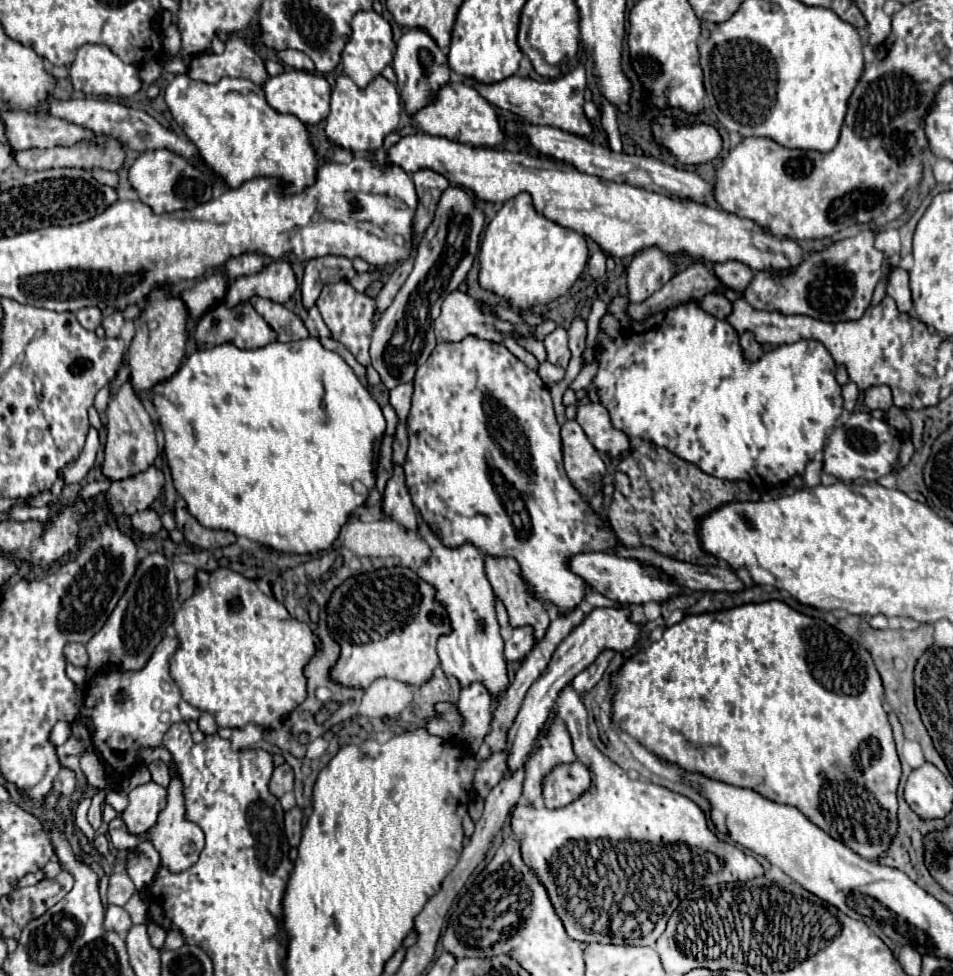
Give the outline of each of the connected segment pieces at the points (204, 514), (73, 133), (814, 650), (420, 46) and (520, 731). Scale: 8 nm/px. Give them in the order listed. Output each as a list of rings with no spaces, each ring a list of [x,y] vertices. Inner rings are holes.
[[[307,338],[299,342],[271,342],[269,346],[261,346],[257,350],[241,350],[231,342],[213,348],[197,348],[193,354],[185,358],[179,370],[165,382],[159,382],[151,388],[151,402],[159,416],[157,428],[163,430],[165,436],[165,458],[169,470],[173,474],[175,490],[183,496],[189,506],[189,512],[205,526],[217,530],[229,530],[235,536],[245,536],[249,540],[261,542],[267,548],[287,554],[315,554],[319,550],[327,550],[341,526],[347,522],[349,514],[365,504],[365,496],[359,496],[353,490],[353,482],[361,480],[367,488],[375,488],[375,468],[373,468],[373,448],[375,442],[385,434],[385,418],[381,414],[379,404],[371,398],[365,386],[357,380],[353,370],[331,350],[325,350],[317,338]]]
[[[1,110],[1,118],[7,126],[7,138],[13,150],[49,148],[49,146],[73,146],[81,140],[93,138],[93,132],[55,118],[51,114],[27,114]]]
[[[769,600],[761,604],[741,604],[729,610],[721,610],[721,612],[685,616],[681,622],[665,628],[661,640],[651,642],[641,652],[629,656],[621,664],[621,668],[611,674],[611,686],[615,688],[615,694],[611,696],[613,724],[619,726],[621,732],[635,738],[643,748],[657,754],[659,758],[665,758],[667,762],[671,760],[673,764],[681,766],[687,772],[697,772],[697,774],[703,774],[707,778],[713,778],[713,780],[719,780],[731,786],[751,788],[757,794],[777,804],[795,806],[815,826],[819,826],[823,832],[827,832],[835,840],[841,840],[845,846],[849,846],[853,852],[857,852],[859,856],[867,860],[875,860],[891,844],[897,832],[897,794],[895,792],[897,792],[897,784],[901,778],[901,764],[895,752],[895,742],[893,742],[887,714],[881,706],[883,684],[881,684],[877,668],[873,666],[869,652],[863,646],[859,646],[855,640],[839,632],[837,628],[829,626],[827,622],[805,616],[781,600]],[[823,794],[825,794],[825,816],[821,812]]]
[[[409,28],[397,40],[397,50],[393,56],[393,70],[397,74],[397,86],[401,90],[403,108],[407,114],[413,114],[419,108],[427,106],[429,102],[433,102],[437,90],[449,82],[449,74],[451,74],[447,56],[441,52],[435,40],[421,28]]]
[[[593,608],[589,612],[589,616],[585,618],[585,622],[581,626],[577,626],[573,630],[573,634],[569,634],[569,638],[565,638],[565,642],[561,642],[561,646],[557,646],[549,666],[541,672],[541,676],[527,690],[527,694],[523,698],[523,704],[519,708],[519,714],[517,714],[517,718],[515,718],[515,722],[509,730],[507,748],[505,748],[507,754],[509,754],[509,760],[507,760],[509,772],[523,766],[523,762],[527,760],[527,756],[529,756],[535,740],[537,740],[537,734],[541,732],[551,708],[555,706],[555,698],[563,690],[563,686],[569,684],[575,678],[575,674],[585,670],[601,654],[601,650],[607,650],[607,648],[617,650],[617,652],[629,650],[637,642],[639,630],[641,630],[641,626],[633,624],[629,620],[629,608],[621,608],[621,610]]]

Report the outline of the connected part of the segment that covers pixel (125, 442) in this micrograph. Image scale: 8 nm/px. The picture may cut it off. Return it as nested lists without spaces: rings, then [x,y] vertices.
[[[127,378],[115,392],[111,392],[107,404],[107,446],[105,446],[105,462],[103,474],[109,480],[125,480],[147,470],[157,458],[157,440],[155,440],[155,424],[147,414],[141,398],[137,396],[131,380]]]

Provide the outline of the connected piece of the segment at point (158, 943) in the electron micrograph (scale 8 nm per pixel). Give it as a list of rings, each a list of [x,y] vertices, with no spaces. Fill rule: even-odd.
[[[149,924],[149,938],[151,938],[151,944],[153,944],[157,950],[161,950],[161,948],[163,948],[163,942],[165,942],[165,932],[163,932],[159,926]]]

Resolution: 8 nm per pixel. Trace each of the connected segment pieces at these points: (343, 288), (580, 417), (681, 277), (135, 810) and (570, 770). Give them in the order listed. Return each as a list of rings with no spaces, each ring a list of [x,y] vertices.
[[[337,282],[337,284],[327,284],[321,290],[321,296],[317,298],[317,306],[321,310],[321,316],[325,324],[329,326],[333,338],[341,342],[355,358],[359,364],[369,366],[369,342],[371,342],[371,332],[373,332],[373,312],[375,312],[375,300],[369,298],[367,294],[361,294],[353,290],[347,282]]]
[[[595,402],[577,404],[577,416],[575,416],[575,420],[585,430],[589,442],[599,452],[607,452],[609,456],[617,458],[623,450],[629,450],[631,448],[629,438],[625,436],[625,432],[617,430],[611,424],[609,412],[599,402],[597,404]]]
[[[703,262],[689,266],[687,270],[675,274],[659,292],[649,296],[641,304],[629,304],[629,318],[641,320],[649,318],[649,314],[657,314],[661,310],[669,310],[669,306],[677,306],[677,302],[697,302],[705,294],[719,292],[719,280],[709,274]]]
[[[147,782],[129,792],[129,808],[121,814],[129,832],[143,834],[155,822],[159,812],[165,808],[167,790],[155,782]]]
[[[575,760],[573,764],[559,764],[543,784],[543,798],[547,808],[563,808],[589,790],[589,770]]]

